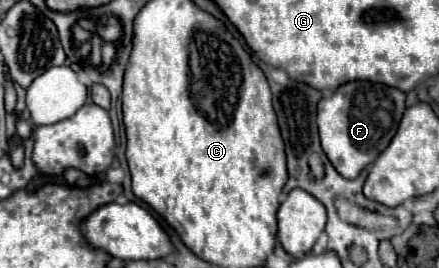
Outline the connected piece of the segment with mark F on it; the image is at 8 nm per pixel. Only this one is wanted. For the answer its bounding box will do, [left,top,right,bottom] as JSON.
[318,80,404,178]

